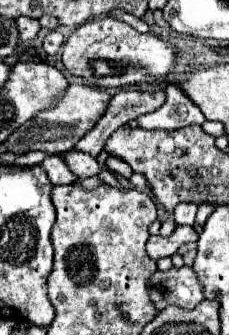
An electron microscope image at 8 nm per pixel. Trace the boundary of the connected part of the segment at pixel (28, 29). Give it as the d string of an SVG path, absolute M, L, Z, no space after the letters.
M18 16L18 18L16 18L16 26L18 26L18 30L20 30L20 40L36 38L36 34L38 34L38 30L40 30L38 20L28 18L28 16Z

